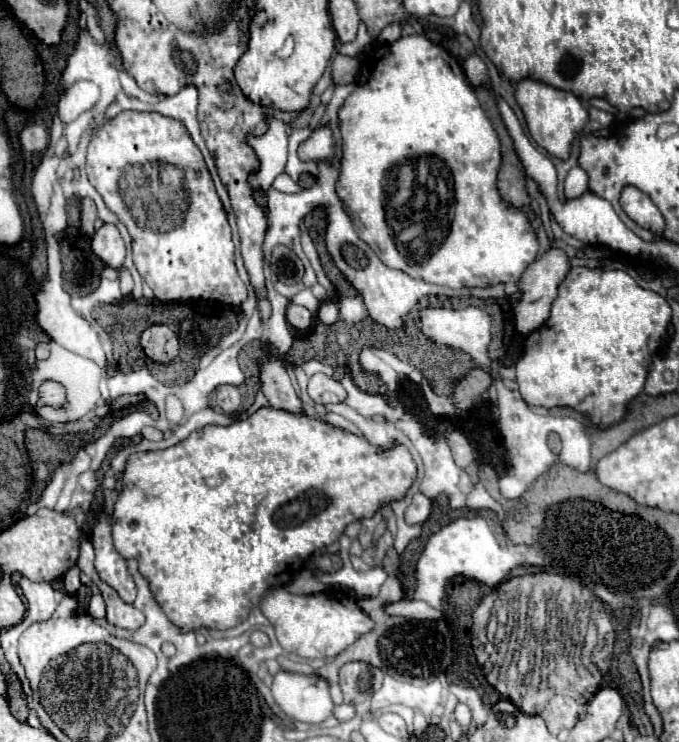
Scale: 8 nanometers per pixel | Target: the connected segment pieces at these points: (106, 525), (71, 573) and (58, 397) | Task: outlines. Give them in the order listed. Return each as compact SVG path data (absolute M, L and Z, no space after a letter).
M99 515L91 535L91 543L95 547L95 569L99 577L107 585L111 585L125 603L133 603L137 589L135 589L133 577L127 571L125 559L113 547L111 523L105 519L105 515Z
M71 567L71 569L65 573L63 581L65 581L65 591L67 591L67 593L75 593L75 591L81 587L79 575L81 575L81 571L79 571L77 567Z
M47 381L41 385L41 399L39 399L39 407L41 405L63 405L65 403L65 389L59 383Z

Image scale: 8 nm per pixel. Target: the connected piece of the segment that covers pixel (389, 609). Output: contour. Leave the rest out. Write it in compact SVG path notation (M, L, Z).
M399 599L395 603L387 603L383 607L383 611L387 615L399 615L399 617L409 617L409 619L419 619L419 621L425 621L425 619L441 619L441 611L429 607L427 603L423 601L415 601L415 599Z

